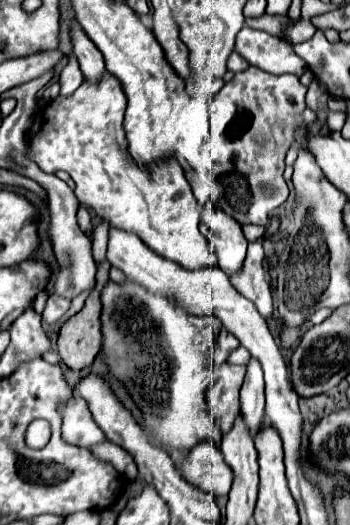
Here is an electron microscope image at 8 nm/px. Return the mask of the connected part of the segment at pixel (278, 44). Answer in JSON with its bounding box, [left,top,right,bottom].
[235,26,305,76]

